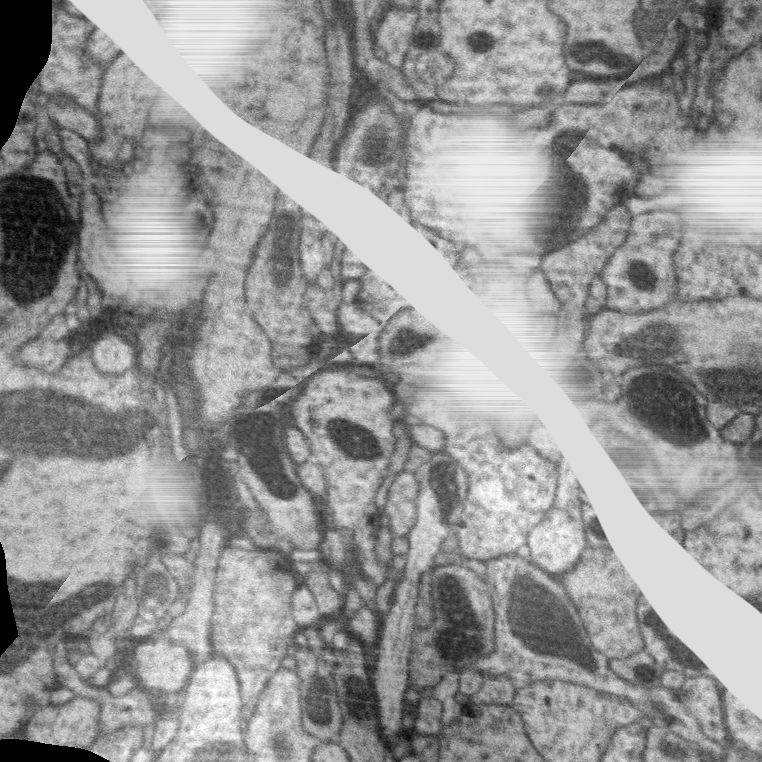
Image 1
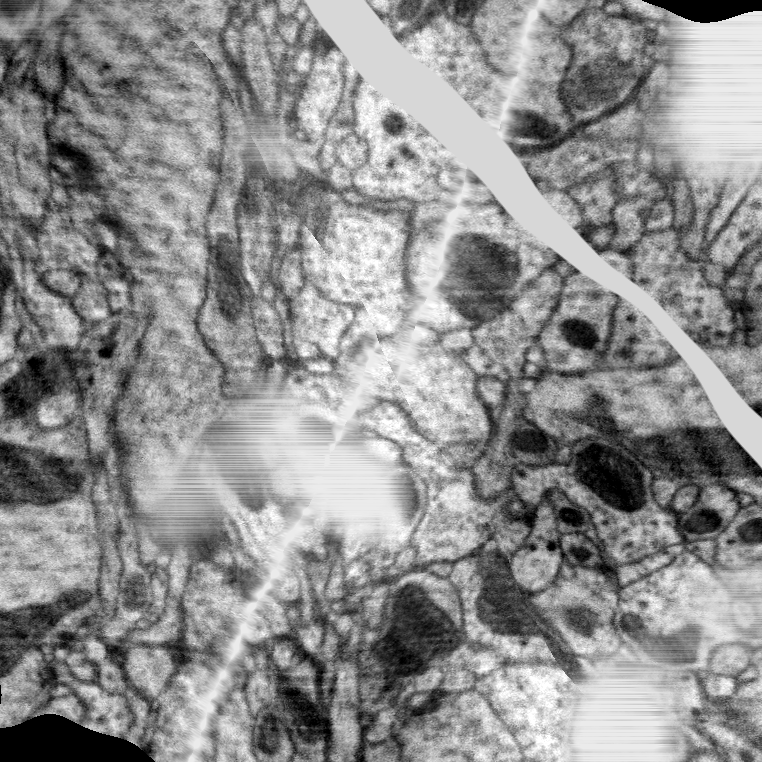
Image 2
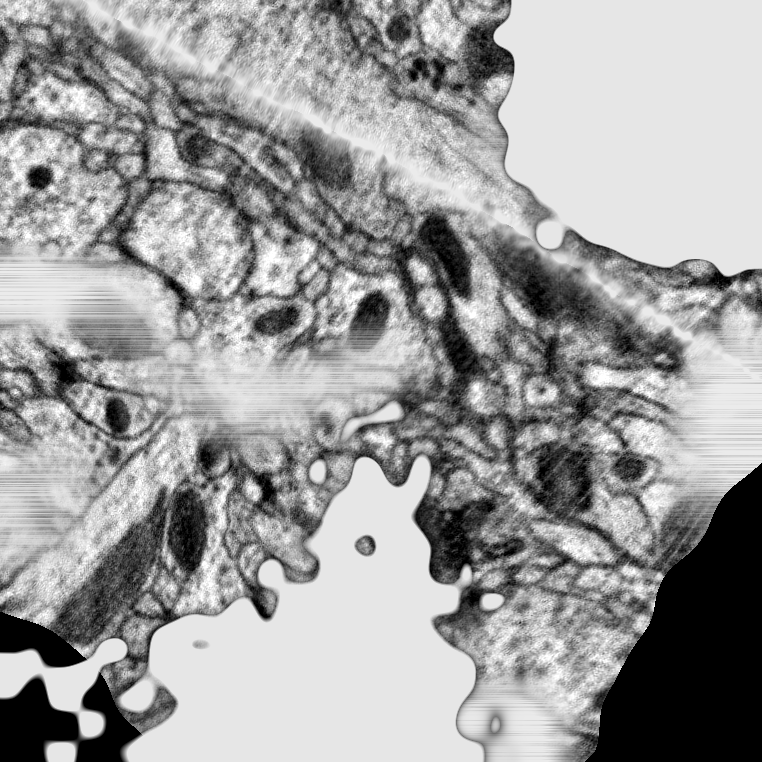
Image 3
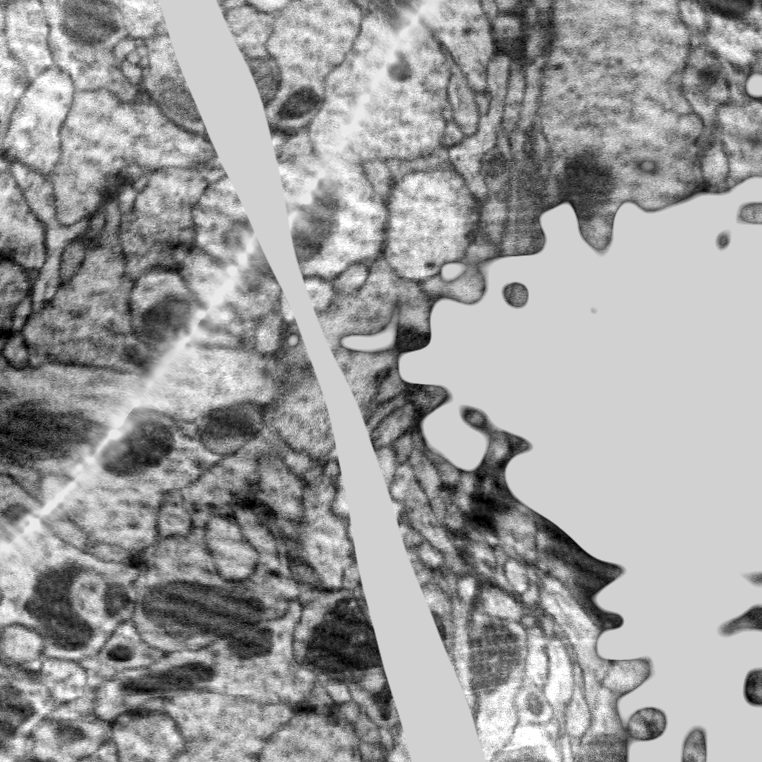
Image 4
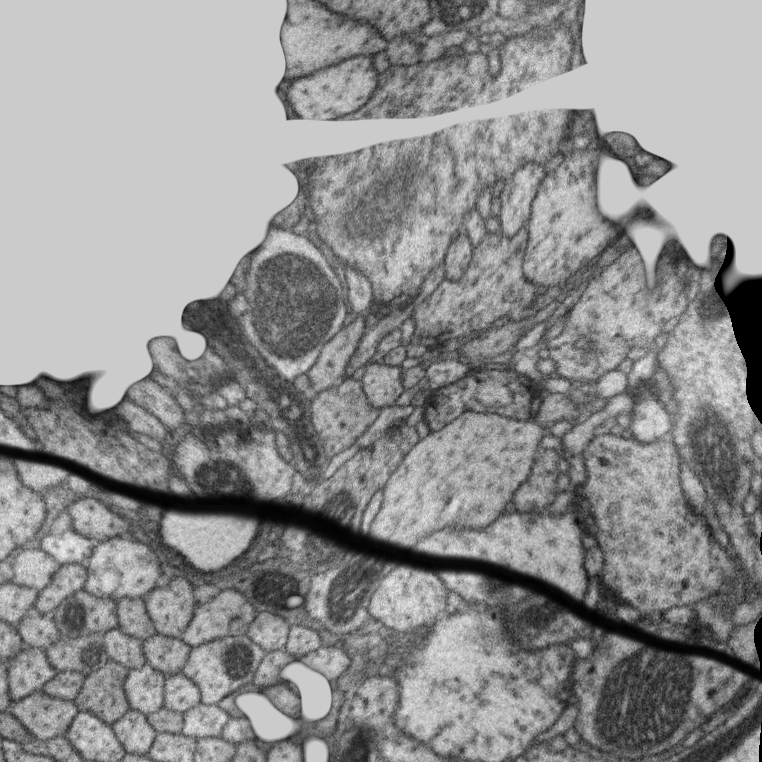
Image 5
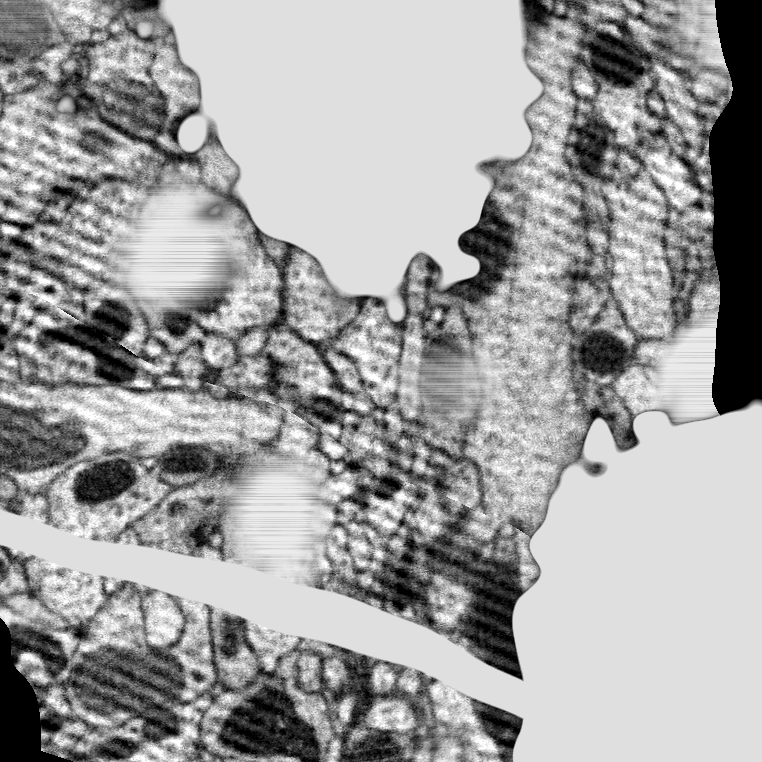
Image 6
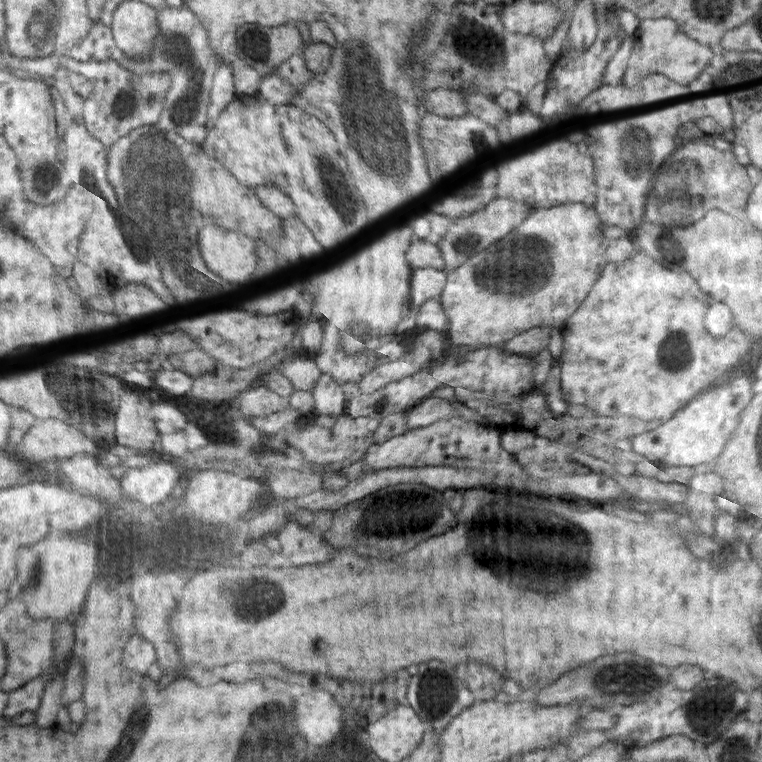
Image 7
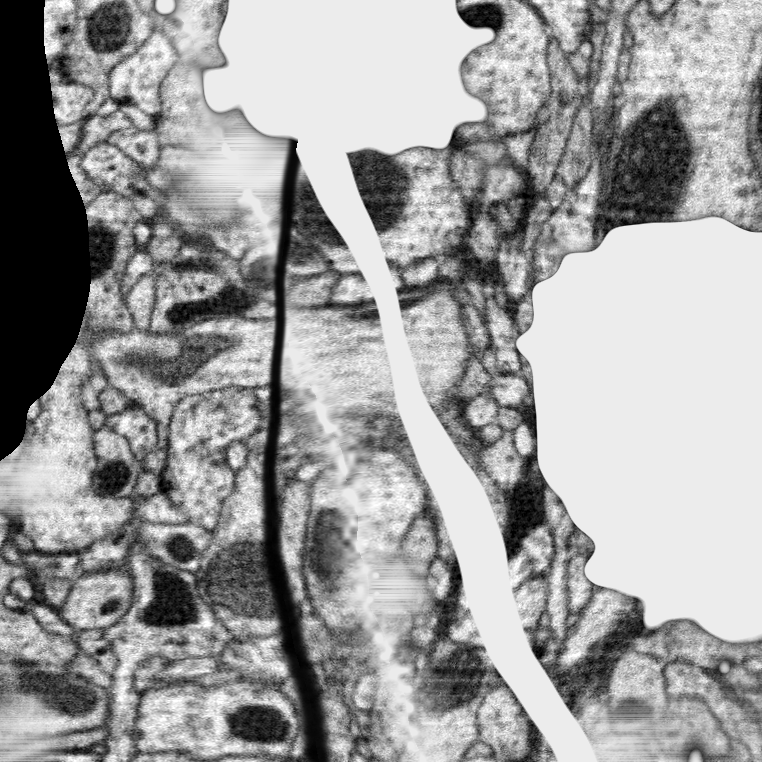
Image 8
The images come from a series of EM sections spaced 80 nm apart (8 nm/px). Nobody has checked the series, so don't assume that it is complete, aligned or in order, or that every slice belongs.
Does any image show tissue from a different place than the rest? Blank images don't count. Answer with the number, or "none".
5

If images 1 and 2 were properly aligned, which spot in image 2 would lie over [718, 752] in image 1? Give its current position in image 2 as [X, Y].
[700, 736]

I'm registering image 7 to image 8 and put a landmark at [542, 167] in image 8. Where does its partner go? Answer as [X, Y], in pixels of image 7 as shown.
[543, 428]

